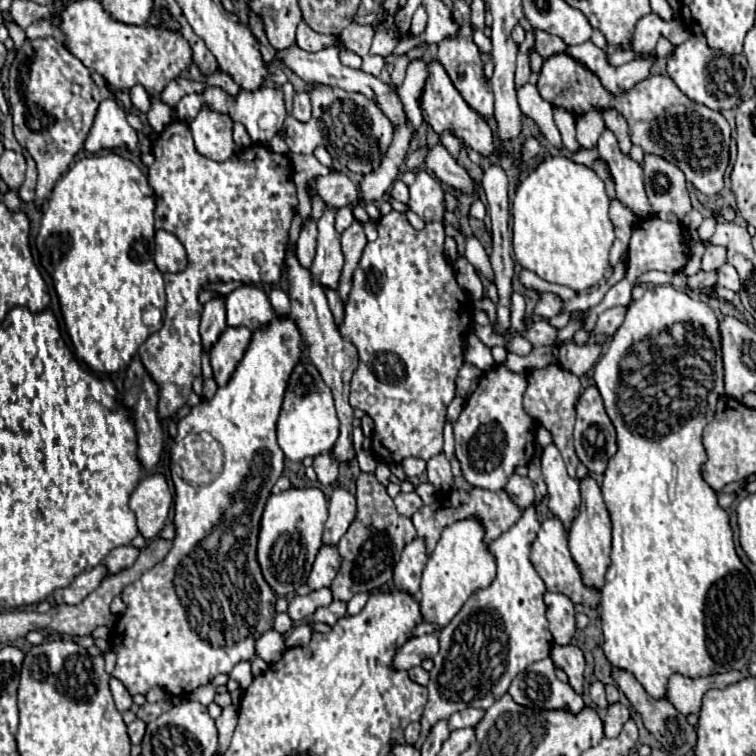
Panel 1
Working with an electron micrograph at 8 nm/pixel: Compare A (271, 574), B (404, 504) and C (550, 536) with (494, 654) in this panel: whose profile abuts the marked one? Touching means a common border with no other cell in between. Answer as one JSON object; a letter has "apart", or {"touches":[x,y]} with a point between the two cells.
{"A":"apart","B":"apart","C":{"touches":[531,561]}}

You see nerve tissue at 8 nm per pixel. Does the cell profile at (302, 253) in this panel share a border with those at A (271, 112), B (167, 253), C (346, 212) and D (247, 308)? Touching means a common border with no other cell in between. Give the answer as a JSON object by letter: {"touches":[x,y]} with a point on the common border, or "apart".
{"A":"apart","B":"apart","C":"apart","D":"apart"}

